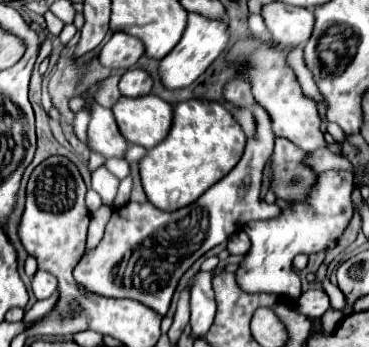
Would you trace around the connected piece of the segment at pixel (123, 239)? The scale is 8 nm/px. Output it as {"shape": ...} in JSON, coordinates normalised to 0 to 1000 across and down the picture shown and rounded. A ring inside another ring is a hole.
{"shape":[[[691,303],[686,326],[696,343],[696,401],[669,406],[664,441],[637,487],[566,539],[528,585],[469,614],[436,608],[404,585],[344,585],[312,602],[274,700],[209,758],[198,781],[209,821],[236,844],[279,856],[366,862],[431,908],[447,908],[485,804],[545,735],[621,695],[621,683],[653,666],[680,631],[713,637],[756,620],[762,602],[751,591],[729,591],[705,571],[718,464],[740,441],[745,389],[718,314]]]}

